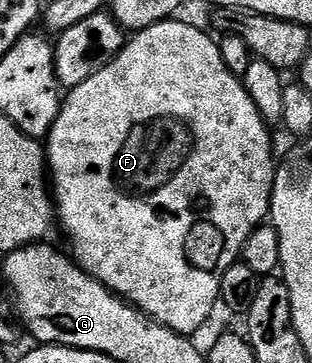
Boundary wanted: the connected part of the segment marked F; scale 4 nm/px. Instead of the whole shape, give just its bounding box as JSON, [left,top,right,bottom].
[45,19,277,335]

